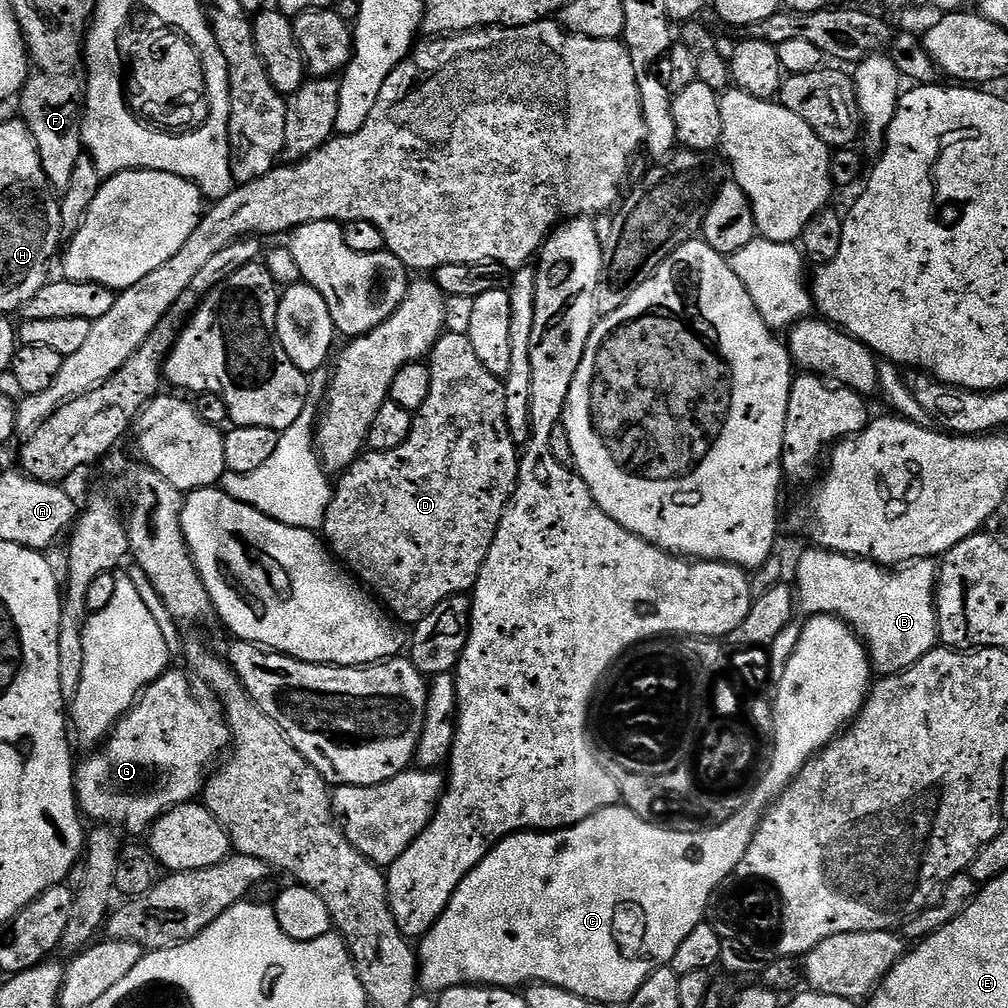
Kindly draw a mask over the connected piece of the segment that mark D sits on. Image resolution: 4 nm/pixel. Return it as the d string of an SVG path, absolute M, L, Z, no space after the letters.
M445 331L432 348L427 365L432 372L430 395L426 398L426 402L422 402L422 406L412 417L410 438L406 438L406 442L402 442L402 446L398 446L398 450L390 450L389 452L365 451L360 459L348 467L347 471L335 481L332 501L326 510L322 529L323 539L337 561L351 575L357 577L361 585L371 589L382 601L385 609L404 626L420 624L422 618L426 618L426 614L430 614L430 610L434 610L434 606L438 606L438 602L446 602L446 598L451 596L471 593L472 589L475 588L478 574L486 562L486 554L490 554L494 534L502 522L504 507L515 497L516 483L520 473L518 445L510 434L510 426L506 426L506 394L504 393L503 379L490 374L490 370L486 370L486 366L482 366L482 362L478 362L478 354L474 351L474 346L470 346L470 338L463 331Z

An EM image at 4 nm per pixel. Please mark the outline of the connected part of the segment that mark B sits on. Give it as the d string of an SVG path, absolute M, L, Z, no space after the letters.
M809 547L794 565L794 591L805 617L839 616L868 649L868 659L880 674L901 672L938 646L940 627L936 617L935 559L914 560L889 570L874 560Z

